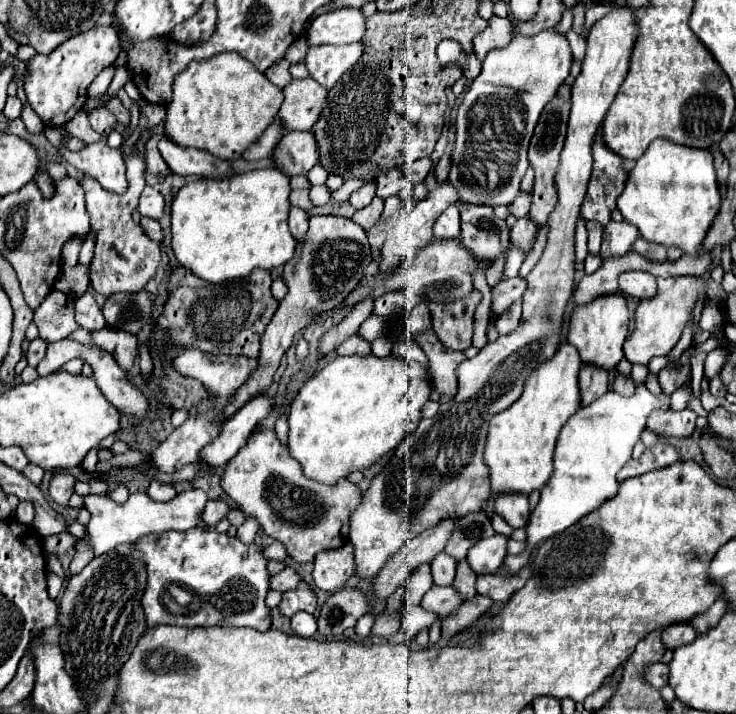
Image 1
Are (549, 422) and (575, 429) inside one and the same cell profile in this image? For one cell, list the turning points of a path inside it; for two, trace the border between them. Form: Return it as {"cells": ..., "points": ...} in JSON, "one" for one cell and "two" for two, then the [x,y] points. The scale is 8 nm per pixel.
{"cells":"two","points":[[541,491],[553,476],[554,454],[561,429],[581,407]]}

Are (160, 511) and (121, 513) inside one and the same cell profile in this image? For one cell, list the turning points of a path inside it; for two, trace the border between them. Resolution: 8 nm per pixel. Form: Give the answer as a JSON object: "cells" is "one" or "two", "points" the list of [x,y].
{"cells":"one","points":[[140,516]]}

